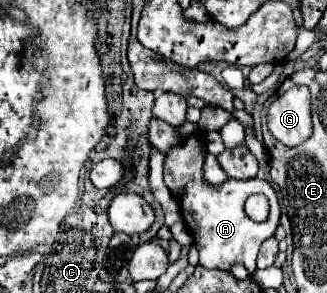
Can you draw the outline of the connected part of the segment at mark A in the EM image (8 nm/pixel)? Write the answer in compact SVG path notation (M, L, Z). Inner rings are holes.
M196 132L186 138L186 142L180 148L172 148L166 154L164 160L164 182L180 198L180 210L182 220L192 230L194 246L200 254L200 266L204 268L218 268L230 272L234 264L246 266L246 270L252 274L256 270L256 256L260 250L260 244L274 236L278 224L280 224L280 206L276 192L270 182L262 178L254 180L226 180L220 186L210 186L204 182L202 176L202 164L206 158L206 140L204 134ZM252 194L264 194L270 202L270 216L266 222L254 222L244 212L244 202Z

